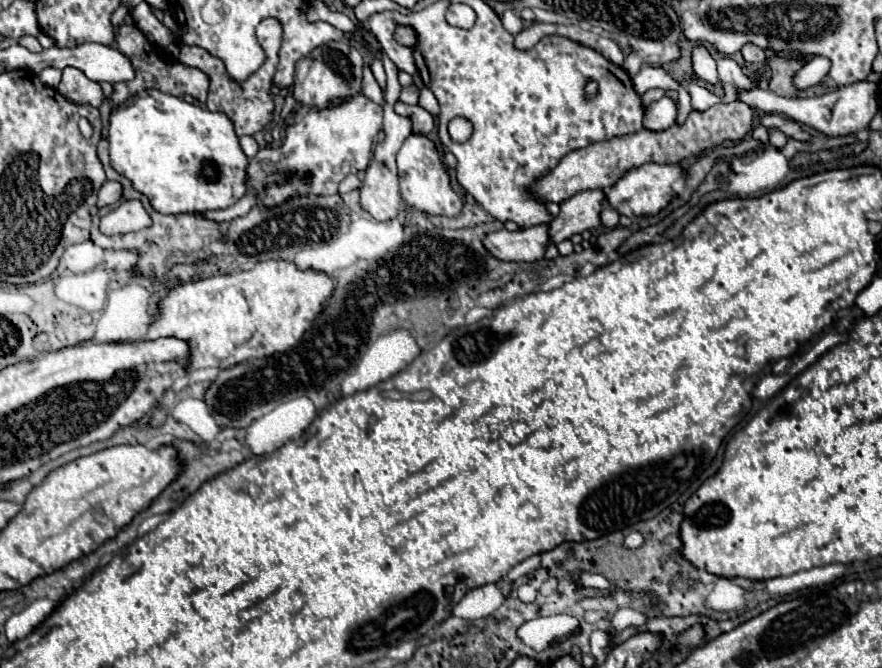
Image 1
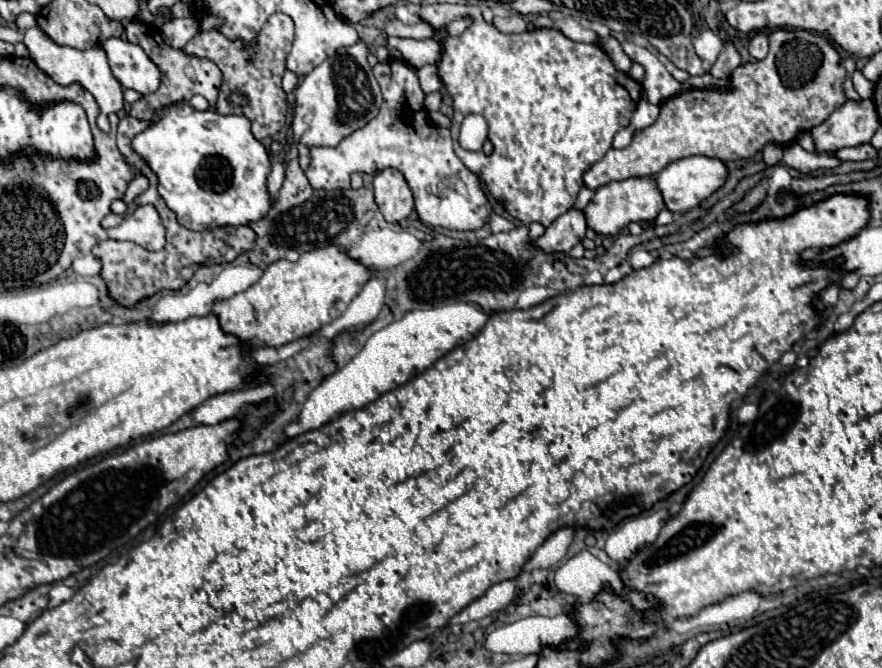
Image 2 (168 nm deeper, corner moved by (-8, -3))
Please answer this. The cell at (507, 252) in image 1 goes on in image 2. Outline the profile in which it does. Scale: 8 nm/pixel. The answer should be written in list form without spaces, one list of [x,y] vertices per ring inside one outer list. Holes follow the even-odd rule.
[[[569,209],[565,215],[553,221],[553,225],[547,227],[545,235],[535,241],[535,245],[547,253],[567,253],[571,247],[575,247],[587,233],[587,219],[581,209]]]

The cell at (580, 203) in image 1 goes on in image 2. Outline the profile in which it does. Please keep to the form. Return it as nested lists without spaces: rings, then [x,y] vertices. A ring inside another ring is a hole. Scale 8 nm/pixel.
[[[629,177],[623,181],[607,183],[595,191],[593,201],[585,207],[587,225],[601,235],[617,235],[629,223],[651,221],[657,219],[659,211],[665,209],[665,201],[661,191],[657,191],[657,183],[653,177]]]

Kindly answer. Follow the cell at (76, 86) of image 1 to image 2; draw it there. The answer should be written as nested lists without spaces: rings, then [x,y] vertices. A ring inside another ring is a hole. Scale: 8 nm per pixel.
[[[31,27],[25,31],[25,39],[23,43],[29,49],[29,57],[37,63],[37,67],[41,71],[45,71],[55,83],[59,85],[69,85],[69,83],[81,83],[99,103],[101,113],[97,117],[97,126],[105,133],[110,131],[108,121],[109,113],[117,113],[123,109],[123,85],[115,79],[115,75],[111,73],[107,55],[103,51],[101,45],[87,49],[87,51],[79,51],[73,47],[65,47],[65,45],[57,45],[55,41],[51,41],[39,27]]]

